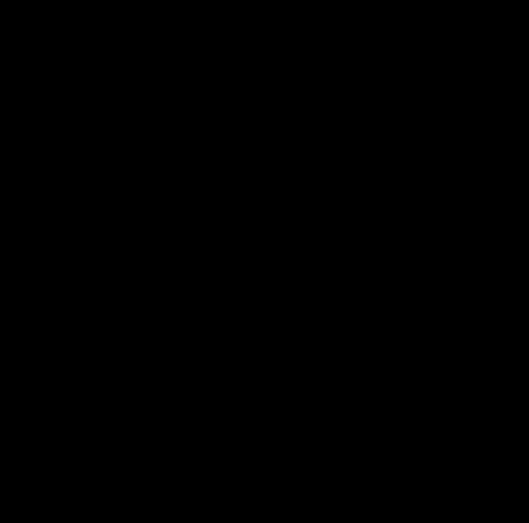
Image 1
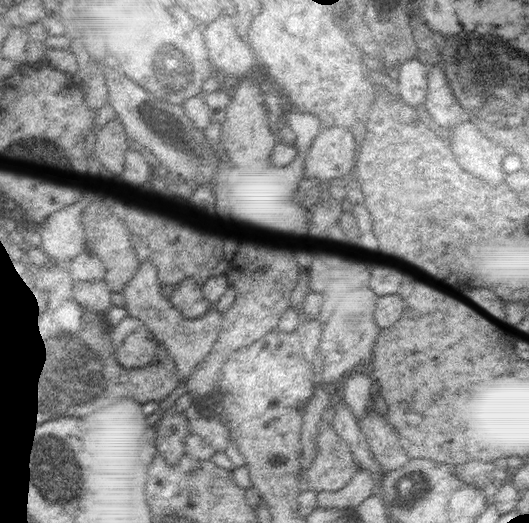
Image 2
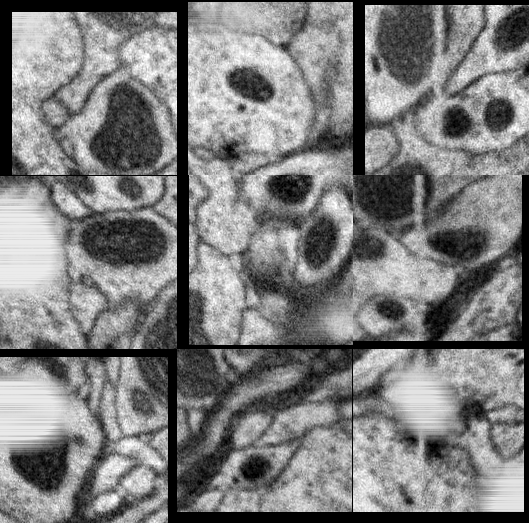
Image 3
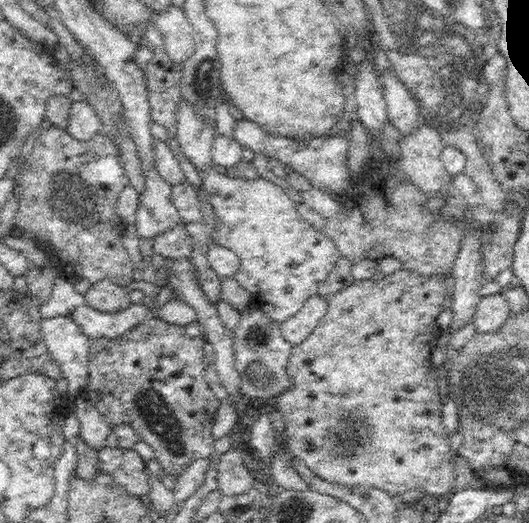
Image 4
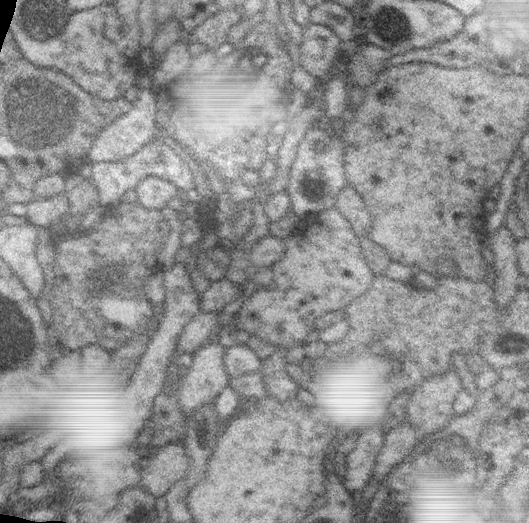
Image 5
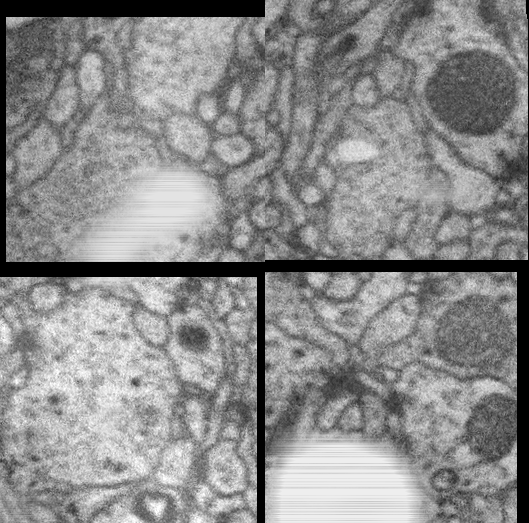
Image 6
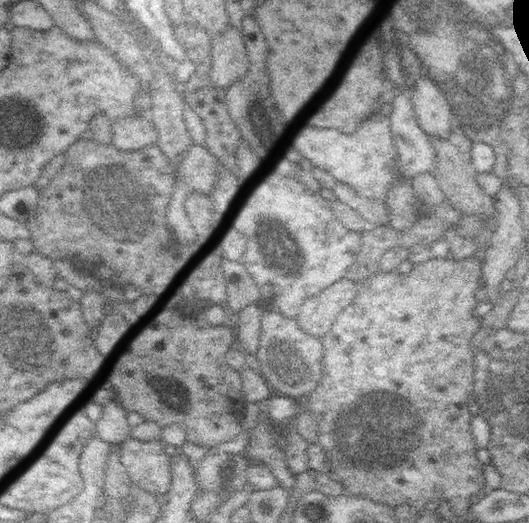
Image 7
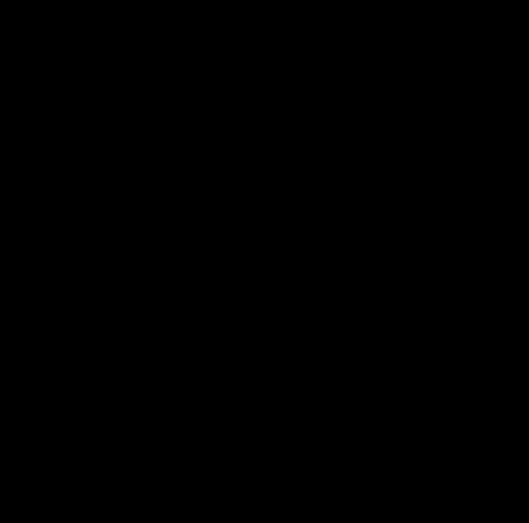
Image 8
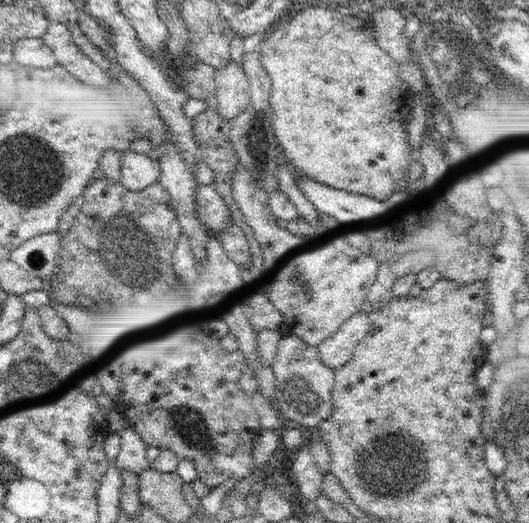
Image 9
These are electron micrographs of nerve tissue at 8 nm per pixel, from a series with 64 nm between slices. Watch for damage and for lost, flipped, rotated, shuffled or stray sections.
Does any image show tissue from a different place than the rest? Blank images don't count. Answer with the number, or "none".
3

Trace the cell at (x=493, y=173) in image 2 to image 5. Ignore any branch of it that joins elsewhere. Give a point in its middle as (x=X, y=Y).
(x=431, y=407)

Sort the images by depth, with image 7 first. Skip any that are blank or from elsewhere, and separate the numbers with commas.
7, 9, 4, 5, 6, 2

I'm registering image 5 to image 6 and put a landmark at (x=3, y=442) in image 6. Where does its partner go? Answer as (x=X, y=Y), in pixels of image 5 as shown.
(x=526, y=135)

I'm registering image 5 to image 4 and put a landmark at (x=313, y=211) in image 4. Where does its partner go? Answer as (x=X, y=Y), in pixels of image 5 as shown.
(x=338, y=320)

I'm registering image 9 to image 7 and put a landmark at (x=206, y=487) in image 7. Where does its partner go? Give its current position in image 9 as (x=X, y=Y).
(x=221, y=520)

